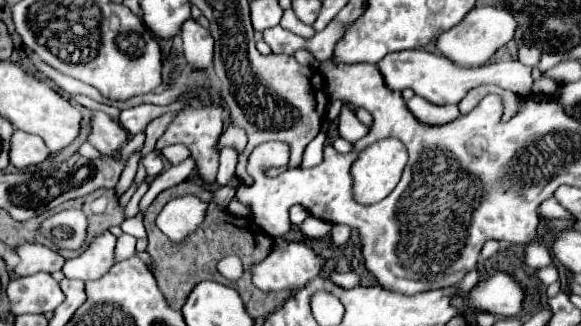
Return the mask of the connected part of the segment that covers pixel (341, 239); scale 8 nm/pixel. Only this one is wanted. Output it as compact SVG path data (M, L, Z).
M337 224L331 228L329 236L331 236L331 246L343 246L349 240L349 228Z

